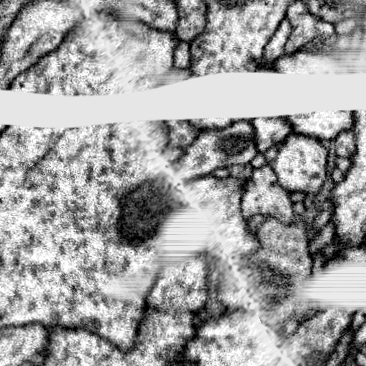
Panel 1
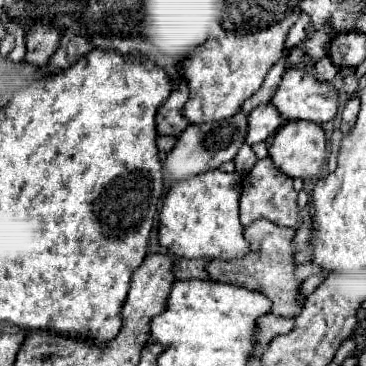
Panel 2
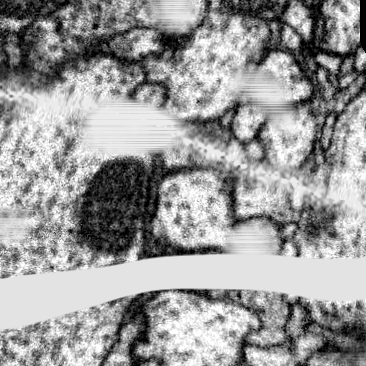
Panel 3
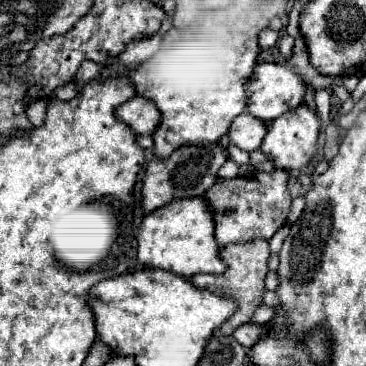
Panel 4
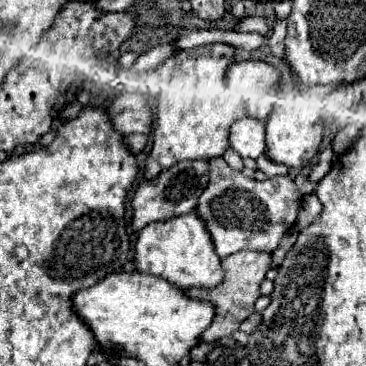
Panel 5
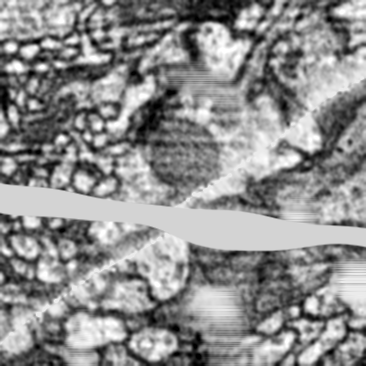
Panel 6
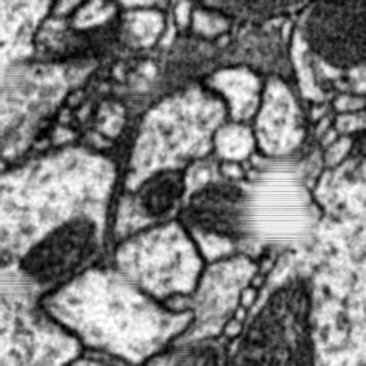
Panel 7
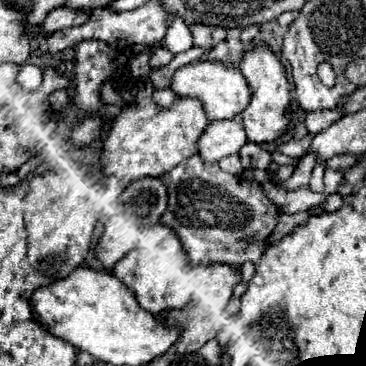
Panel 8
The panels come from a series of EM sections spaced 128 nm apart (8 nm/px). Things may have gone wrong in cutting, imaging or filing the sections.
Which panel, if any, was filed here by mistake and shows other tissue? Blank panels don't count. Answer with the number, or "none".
6

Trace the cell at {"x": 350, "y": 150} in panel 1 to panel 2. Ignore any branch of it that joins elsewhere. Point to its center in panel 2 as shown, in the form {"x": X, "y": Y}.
{"x": 350, "y": 112}

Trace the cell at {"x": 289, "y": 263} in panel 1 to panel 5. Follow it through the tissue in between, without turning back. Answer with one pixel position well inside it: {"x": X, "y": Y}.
{"x": 234, "y": 301}

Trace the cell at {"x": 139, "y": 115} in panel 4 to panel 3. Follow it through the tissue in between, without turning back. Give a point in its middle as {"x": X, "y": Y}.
{"x": 148, "y": 98}

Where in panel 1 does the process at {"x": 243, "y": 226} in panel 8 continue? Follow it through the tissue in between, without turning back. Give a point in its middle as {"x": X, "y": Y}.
{"x": 263, "y": 197}

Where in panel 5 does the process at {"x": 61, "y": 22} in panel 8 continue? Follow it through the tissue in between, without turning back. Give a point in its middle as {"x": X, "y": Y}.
{"x": 118, "y": 0}

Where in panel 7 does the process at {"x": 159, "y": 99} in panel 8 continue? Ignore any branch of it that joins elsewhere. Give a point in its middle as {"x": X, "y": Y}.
{"x": 148, "y": 69}

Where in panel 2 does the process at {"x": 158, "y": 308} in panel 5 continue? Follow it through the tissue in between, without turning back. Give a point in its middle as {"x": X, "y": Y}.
{"x": 209, "y": 330}

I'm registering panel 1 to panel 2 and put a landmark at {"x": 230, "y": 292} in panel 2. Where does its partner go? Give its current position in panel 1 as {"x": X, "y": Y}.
{"x": 238, "y": 318}

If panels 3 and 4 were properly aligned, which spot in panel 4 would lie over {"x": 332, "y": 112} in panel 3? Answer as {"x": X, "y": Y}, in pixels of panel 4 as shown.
{"x": 339, "y": 126}

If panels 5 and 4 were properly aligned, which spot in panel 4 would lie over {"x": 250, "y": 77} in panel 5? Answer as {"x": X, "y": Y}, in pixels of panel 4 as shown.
{"x": 258, "y": 76}

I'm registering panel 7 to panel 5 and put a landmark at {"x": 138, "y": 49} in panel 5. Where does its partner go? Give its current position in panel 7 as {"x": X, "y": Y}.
{"x": 145, "y": 50}

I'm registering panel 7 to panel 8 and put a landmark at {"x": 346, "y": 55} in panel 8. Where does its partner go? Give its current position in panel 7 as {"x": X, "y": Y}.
{"x": 352, "y": 61}

